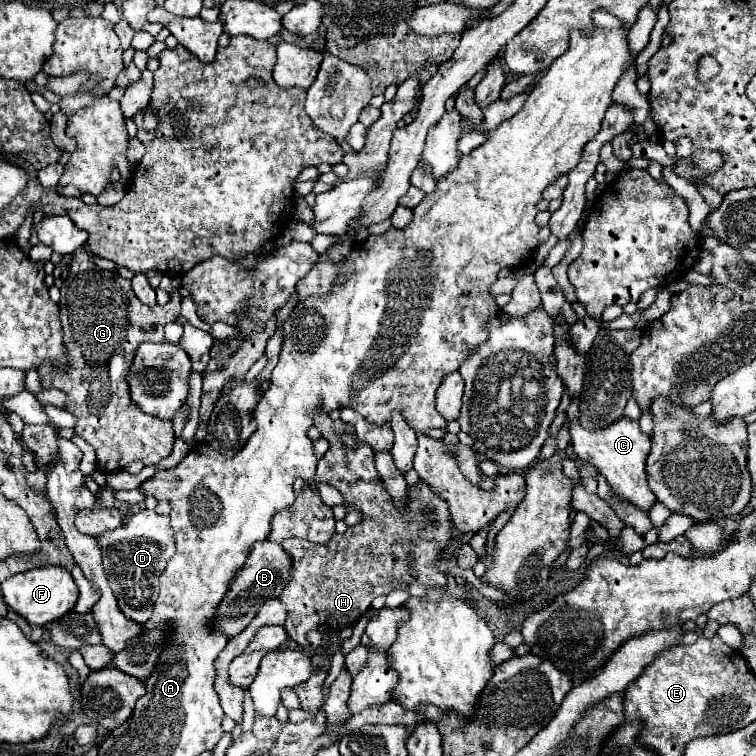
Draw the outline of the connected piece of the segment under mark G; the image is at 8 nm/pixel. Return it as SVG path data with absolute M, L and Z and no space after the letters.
M78 248L72 256L72 262L68 266L68 278L64 280L62 288L60 288L60 322L64 328L64 336L66 336L66 348L68 348L68 358L66 358L66 374L54 374L54 370L50 370L50 366L42 366L42 370L38 370L40 380L44 384L44 388L60 388L62 392L66 392L68 402L66 402L66 410L72 412L76 416L76 426L74 432L76 436L84 438L88 444L94 446L96 450L96 460L98 460L98 470L102 472L118 472L122 468L126 468L132 460L142 460L144 464L158 464L160 460L164 460L166 456L170 456L172 452L172 444L174 444L174 430L170 420L160 420L154 416L144 414L142 410L138 410L138 406L134 406L134 402L130 400L130 392L128 392L128 384L126 384L126 374L130 368L130 358L134 358L134 352L138 350L140 342L162 342L164 340L164 324L174 322L180 316L180 288L174 288L174 292L170 294L170 300L160 306L146 306L142 304L136 294L132 292L130 280L124 280L118 272L108 272L98 268L92 262L92 256L88 250Z

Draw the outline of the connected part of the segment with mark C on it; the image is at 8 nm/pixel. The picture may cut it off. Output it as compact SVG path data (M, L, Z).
M622 416L620 420L608 424L602 430L588 430L580 424L580 420L570 422L570 438L572 438L572 450L576 456L592 466L598 468L598 472L608 480L608 484L618 490L622 498L632 502L634 506L648 510L656 500L652 490L648 490L644 462L646 454L650 452L650 436L644 434L638 426L638 420L630 420L628 416Z

